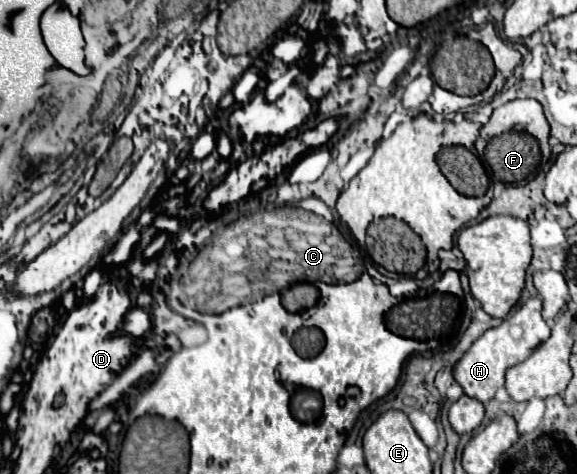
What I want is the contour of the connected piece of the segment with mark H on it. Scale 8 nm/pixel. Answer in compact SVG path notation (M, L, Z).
M529 298L525 304L521 304L511 316L507 316L499 326L489 328L473 346L467 350L467 354L457 362L453 376L463 386L465 394L487 404L495 392L505 384L505 372L529 358L529 354L551 336L549 324L541 316L541 298Z

